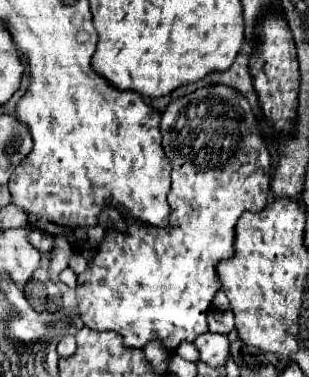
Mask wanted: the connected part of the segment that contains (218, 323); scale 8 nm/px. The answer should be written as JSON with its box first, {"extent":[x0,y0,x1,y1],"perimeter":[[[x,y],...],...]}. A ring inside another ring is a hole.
{"extent":[208,291,234,335],"perimeter":[[[218,291],[218,295],[214,297],[214,303],[208,311],[208,323],[210,323],[210,331],[212,333],[222,333],[228,335],[234,329],[234,317],[228,305],[228,299],[222,291]]]}

